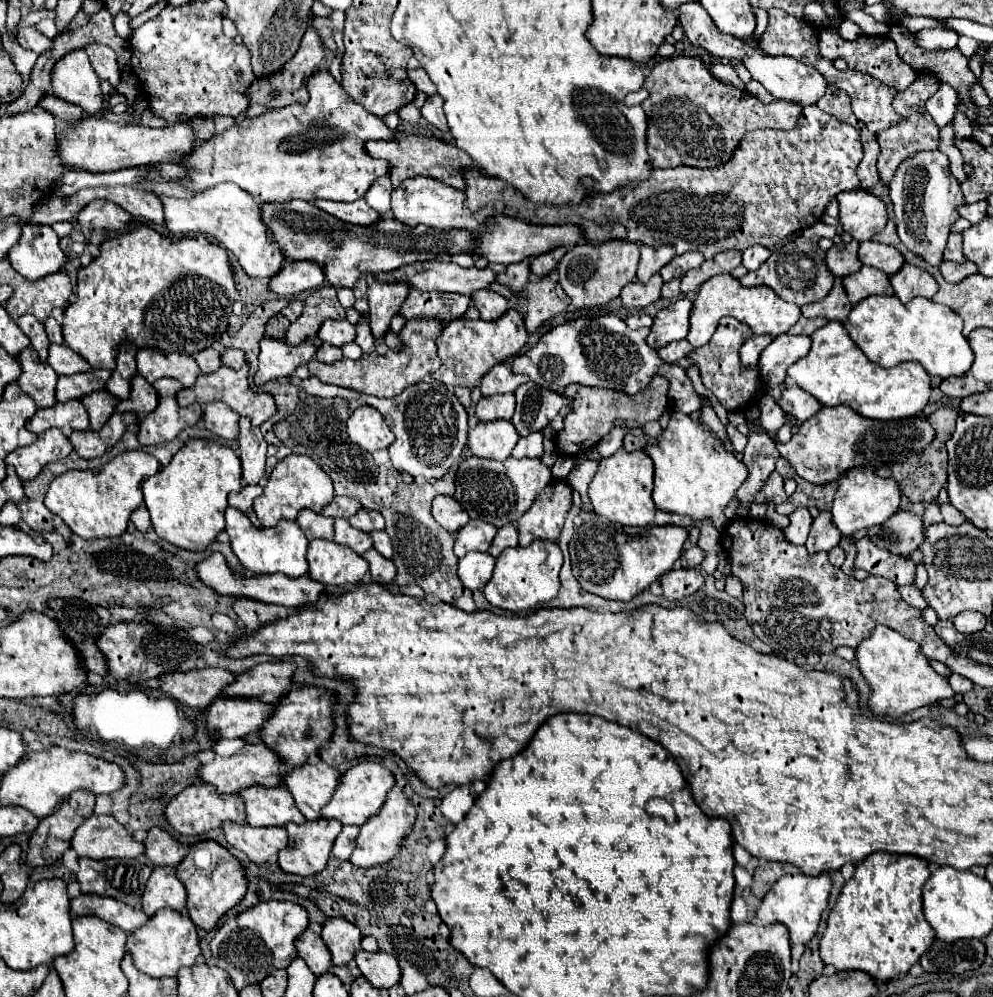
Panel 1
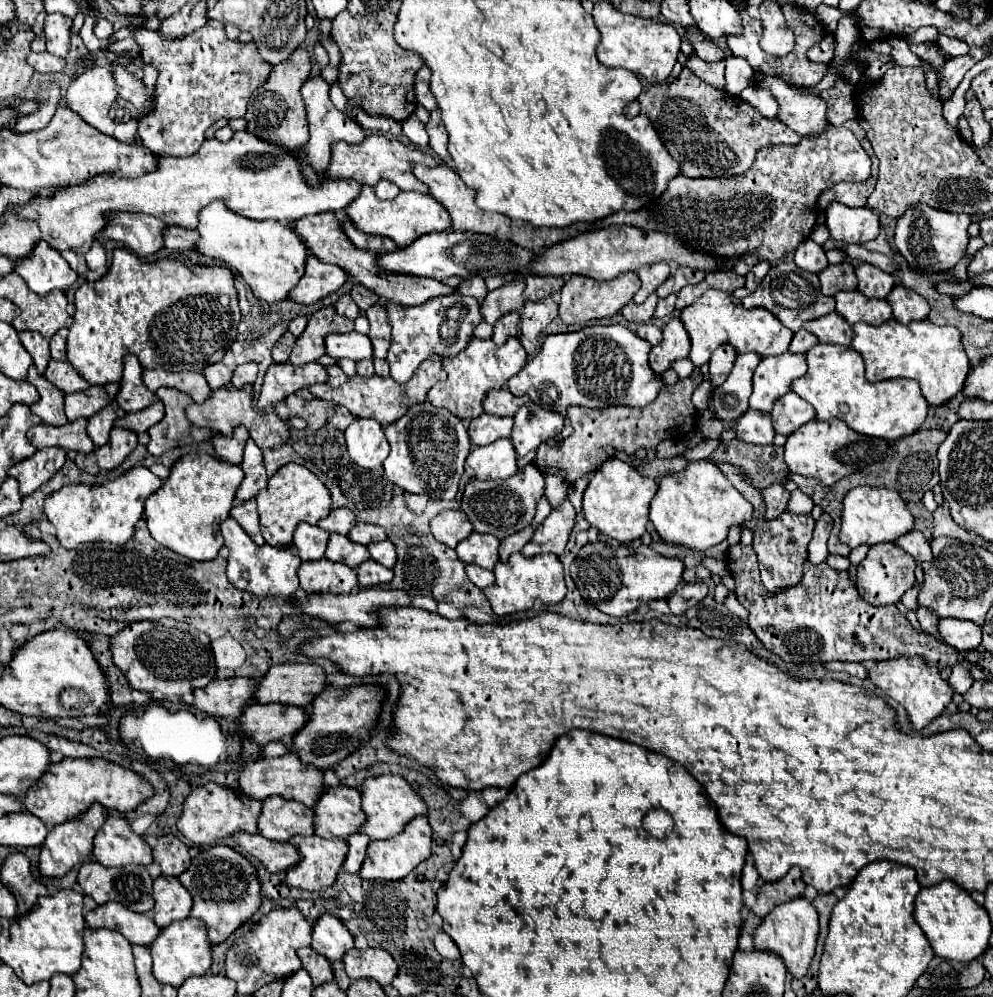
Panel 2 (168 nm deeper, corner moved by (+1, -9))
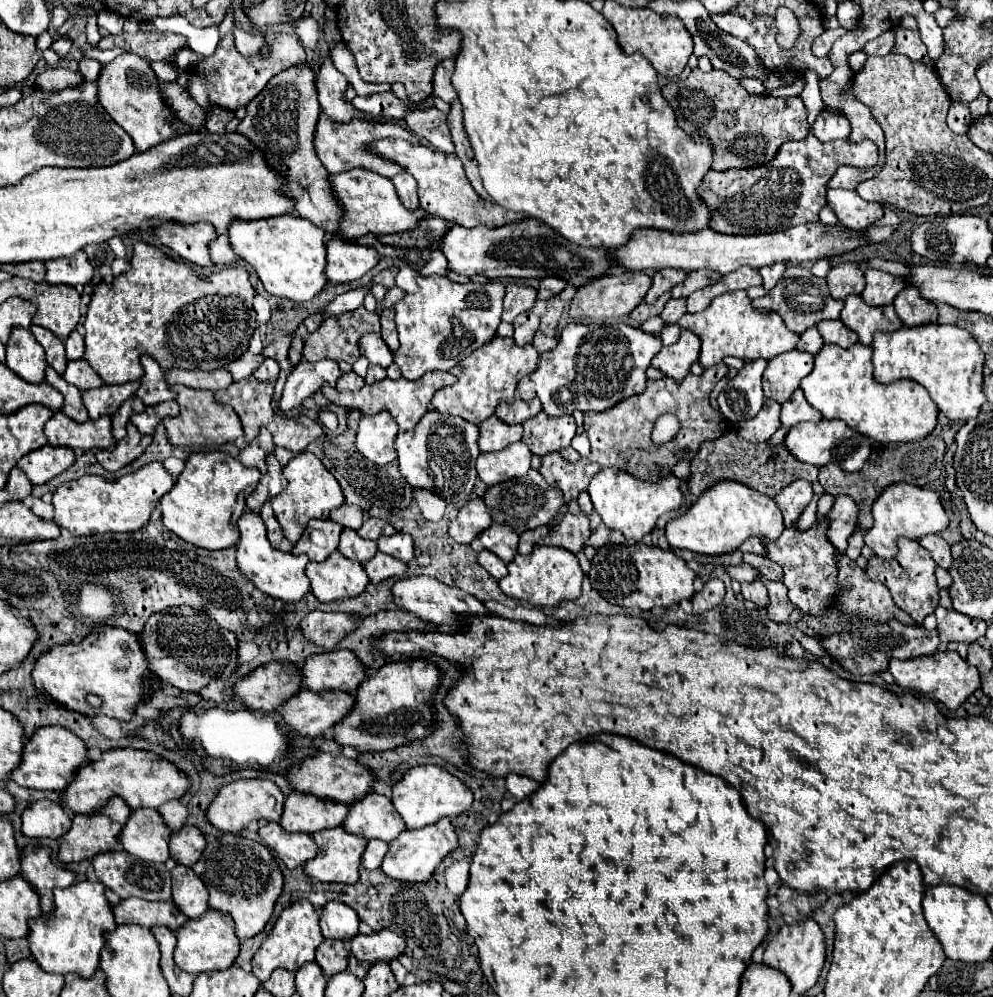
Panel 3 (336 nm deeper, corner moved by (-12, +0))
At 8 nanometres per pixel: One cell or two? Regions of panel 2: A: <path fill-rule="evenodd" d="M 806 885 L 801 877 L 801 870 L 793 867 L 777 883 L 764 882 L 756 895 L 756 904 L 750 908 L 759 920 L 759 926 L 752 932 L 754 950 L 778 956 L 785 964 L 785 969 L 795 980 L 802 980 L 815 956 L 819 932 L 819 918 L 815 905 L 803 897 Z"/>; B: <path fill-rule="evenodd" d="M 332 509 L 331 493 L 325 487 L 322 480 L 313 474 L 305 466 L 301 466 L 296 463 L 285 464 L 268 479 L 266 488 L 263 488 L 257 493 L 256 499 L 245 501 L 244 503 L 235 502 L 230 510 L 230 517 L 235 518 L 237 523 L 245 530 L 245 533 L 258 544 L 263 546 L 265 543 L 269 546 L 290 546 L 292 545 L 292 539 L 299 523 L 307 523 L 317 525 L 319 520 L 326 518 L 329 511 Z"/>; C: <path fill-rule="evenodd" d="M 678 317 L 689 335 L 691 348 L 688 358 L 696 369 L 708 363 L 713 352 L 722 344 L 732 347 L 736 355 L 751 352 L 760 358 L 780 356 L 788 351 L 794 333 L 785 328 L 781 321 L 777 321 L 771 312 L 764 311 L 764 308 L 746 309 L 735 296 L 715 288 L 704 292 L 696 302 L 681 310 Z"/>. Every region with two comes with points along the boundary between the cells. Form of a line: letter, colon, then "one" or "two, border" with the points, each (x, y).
A: two, border (802, 897), (781, 903), (759, 920)
B: two, border (256, 499), (255, 505), (259, 516), (259, 530), (265, 542)
C: one

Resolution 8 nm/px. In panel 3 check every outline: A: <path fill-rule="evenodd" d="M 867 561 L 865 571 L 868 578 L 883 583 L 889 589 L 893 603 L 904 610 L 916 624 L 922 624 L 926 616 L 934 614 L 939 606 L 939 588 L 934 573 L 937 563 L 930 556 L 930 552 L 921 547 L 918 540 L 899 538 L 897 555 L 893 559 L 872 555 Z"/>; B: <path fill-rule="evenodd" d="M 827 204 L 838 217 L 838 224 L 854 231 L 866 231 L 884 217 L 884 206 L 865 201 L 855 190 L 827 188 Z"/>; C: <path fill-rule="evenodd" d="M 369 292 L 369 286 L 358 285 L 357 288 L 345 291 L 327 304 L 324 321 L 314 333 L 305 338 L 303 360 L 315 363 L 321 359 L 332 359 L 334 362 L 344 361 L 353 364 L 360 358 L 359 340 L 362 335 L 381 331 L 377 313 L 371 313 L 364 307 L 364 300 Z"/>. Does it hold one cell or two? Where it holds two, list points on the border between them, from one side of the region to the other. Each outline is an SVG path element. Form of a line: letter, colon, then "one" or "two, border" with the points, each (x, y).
A: one
B: one
C: two, border (363, 306), (358, 306), (354, 310), (341, 312), (337, 315), (325, 316)

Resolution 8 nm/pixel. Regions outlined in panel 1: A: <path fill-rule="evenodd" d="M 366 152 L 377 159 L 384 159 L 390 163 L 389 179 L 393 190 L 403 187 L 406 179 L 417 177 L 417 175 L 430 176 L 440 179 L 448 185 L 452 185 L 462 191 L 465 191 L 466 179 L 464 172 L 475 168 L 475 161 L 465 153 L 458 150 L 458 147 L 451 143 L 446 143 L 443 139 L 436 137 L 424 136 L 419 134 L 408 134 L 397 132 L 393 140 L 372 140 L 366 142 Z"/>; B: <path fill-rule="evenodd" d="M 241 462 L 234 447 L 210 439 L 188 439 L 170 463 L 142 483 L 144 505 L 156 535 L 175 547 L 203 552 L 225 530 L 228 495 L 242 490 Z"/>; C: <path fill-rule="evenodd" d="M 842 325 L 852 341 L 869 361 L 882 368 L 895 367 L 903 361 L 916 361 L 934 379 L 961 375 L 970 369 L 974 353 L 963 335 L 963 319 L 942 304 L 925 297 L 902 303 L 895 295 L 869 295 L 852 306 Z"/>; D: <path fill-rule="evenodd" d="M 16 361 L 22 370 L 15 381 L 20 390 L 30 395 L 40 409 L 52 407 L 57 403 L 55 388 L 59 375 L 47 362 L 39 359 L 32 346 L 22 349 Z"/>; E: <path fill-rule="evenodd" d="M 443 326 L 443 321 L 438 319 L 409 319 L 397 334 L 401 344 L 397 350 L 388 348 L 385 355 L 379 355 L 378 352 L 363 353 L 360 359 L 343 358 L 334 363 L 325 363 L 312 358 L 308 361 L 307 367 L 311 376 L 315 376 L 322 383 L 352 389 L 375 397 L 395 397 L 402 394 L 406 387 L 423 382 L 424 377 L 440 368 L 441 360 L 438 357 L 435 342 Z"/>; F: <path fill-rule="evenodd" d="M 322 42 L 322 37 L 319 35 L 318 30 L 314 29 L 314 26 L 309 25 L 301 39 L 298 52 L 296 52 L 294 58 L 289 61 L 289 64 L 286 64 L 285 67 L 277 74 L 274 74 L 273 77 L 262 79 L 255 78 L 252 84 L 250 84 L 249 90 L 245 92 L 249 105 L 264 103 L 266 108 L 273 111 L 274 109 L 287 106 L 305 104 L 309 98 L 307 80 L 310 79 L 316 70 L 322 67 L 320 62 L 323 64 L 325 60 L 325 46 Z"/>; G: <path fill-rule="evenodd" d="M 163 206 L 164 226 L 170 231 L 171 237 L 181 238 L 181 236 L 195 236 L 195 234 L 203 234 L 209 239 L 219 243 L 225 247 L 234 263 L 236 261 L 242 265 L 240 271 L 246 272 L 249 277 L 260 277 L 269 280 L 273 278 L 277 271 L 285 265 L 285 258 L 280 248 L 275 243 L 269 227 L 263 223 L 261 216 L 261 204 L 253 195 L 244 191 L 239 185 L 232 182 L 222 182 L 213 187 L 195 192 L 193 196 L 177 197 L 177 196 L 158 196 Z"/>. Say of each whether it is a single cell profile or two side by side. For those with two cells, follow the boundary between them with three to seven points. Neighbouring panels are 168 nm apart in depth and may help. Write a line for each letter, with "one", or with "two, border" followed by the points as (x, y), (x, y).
A: one
B: one
C: one
D: one
E: one
F: one
G: one

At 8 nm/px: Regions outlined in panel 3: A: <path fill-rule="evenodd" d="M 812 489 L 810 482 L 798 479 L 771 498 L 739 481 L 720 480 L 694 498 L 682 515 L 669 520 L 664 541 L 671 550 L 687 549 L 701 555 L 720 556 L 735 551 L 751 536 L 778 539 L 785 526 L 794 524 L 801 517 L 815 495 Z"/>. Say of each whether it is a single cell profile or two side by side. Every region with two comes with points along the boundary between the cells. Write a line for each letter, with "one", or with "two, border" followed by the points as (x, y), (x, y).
A: two, border (774, 498), (773, 500), (781, 512), (785, 525)

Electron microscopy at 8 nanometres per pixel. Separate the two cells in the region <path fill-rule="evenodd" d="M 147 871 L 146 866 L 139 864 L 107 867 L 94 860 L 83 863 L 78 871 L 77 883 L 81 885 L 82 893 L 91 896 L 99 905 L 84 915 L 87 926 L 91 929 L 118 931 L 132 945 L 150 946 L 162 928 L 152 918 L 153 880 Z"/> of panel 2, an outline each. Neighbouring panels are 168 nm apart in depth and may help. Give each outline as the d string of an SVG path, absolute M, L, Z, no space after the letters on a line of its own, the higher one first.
M90 860L79 868L77 883L81 885L82 893L91 896L98 905L113 901L125 906L125 908L130 908L132 912L152 913L154 907L153 880L147 871L146 866L139 864L107 867L97 861Z
M113 901L97 906L84 918L89 928L118 931L132 945L150 946L162 931L153 921L152 913L132 912Z

